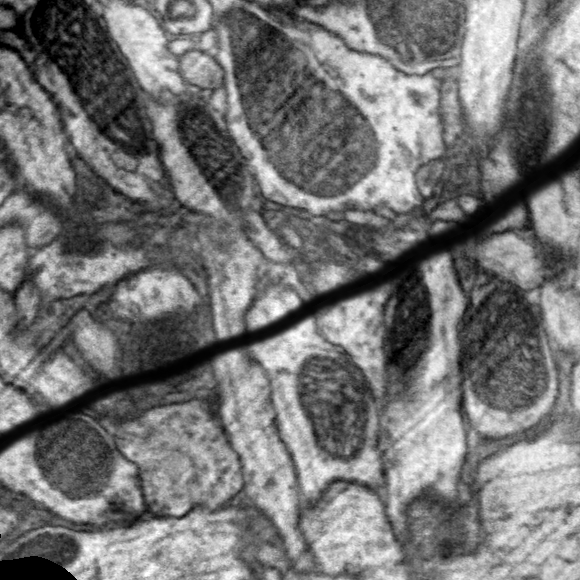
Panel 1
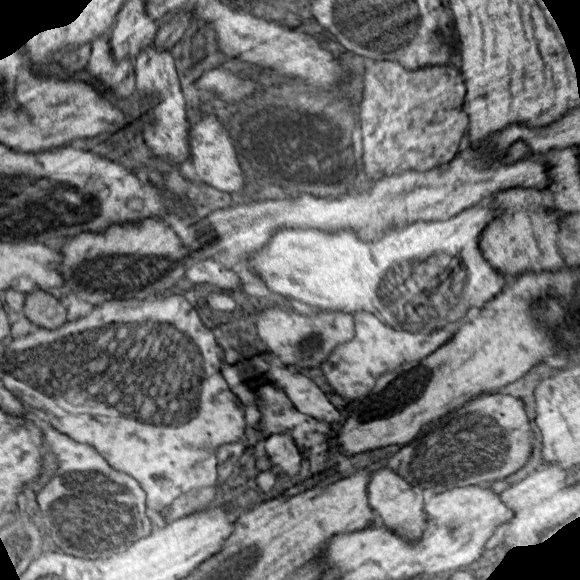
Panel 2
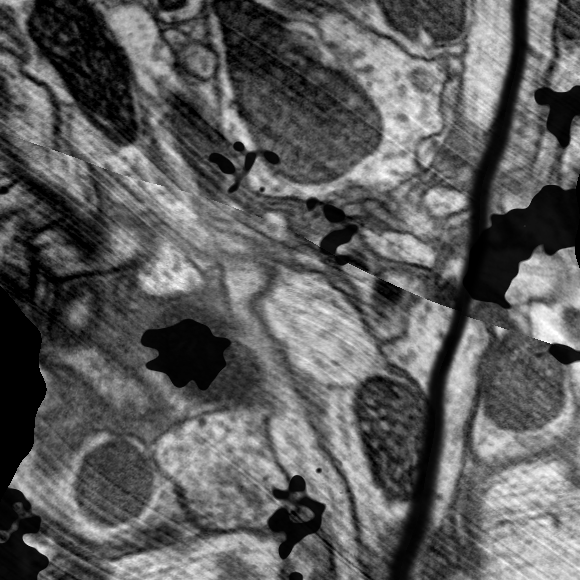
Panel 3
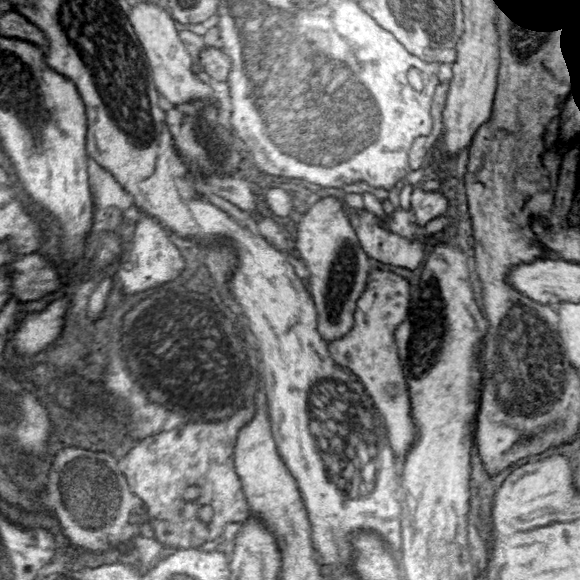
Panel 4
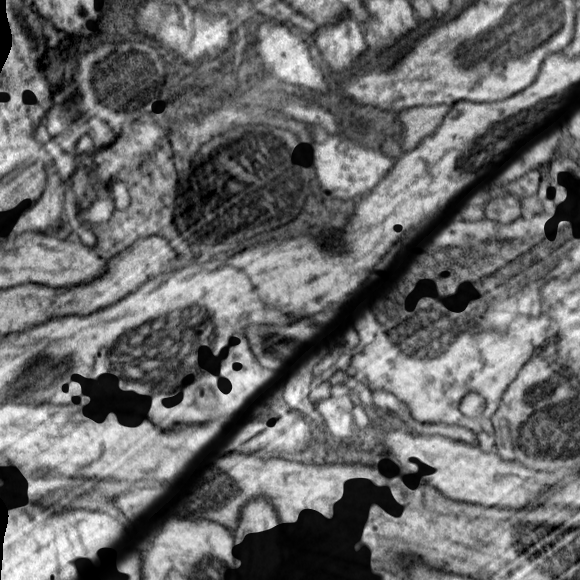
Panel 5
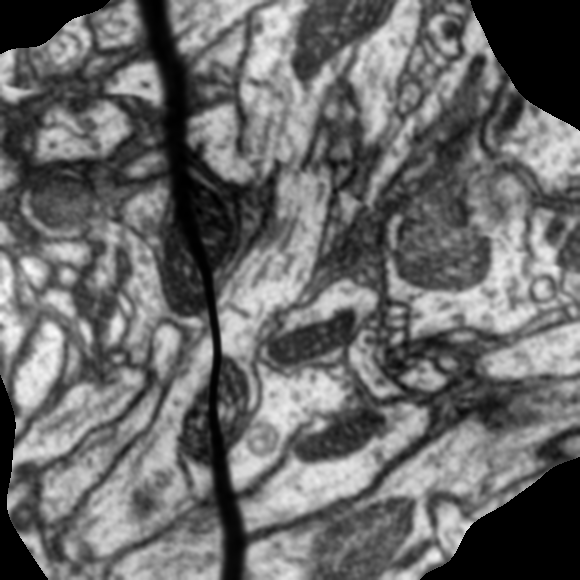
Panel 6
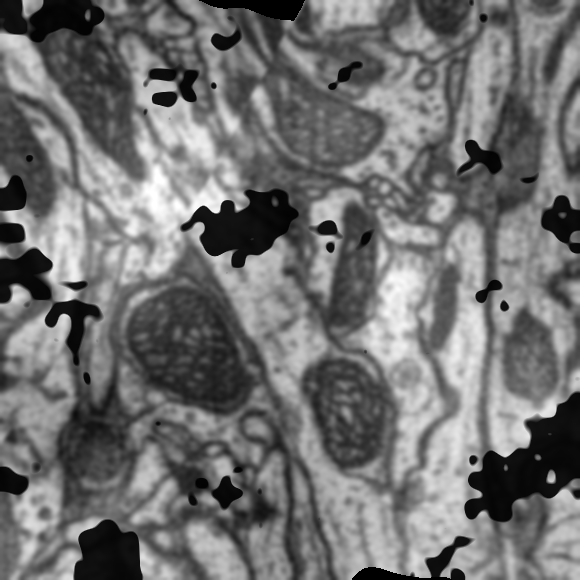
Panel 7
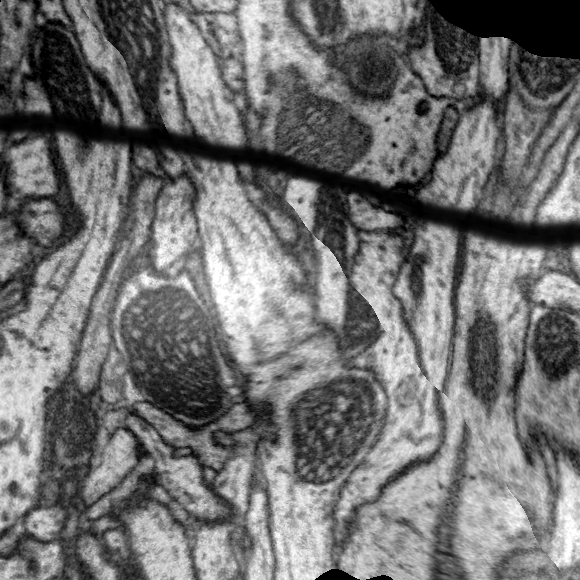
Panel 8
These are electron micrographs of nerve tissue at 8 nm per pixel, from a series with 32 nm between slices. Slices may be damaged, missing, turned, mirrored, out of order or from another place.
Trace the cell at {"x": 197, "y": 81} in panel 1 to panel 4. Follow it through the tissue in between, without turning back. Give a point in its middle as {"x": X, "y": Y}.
{"x": 218, "y": 65}

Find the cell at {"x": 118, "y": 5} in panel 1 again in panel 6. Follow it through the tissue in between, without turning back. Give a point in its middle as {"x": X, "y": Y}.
{"x": 382, "y": 57}

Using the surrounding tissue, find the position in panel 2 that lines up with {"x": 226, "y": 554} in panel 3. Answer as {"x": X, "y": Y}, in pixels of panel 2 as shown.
{"x": 487, "y": 80}

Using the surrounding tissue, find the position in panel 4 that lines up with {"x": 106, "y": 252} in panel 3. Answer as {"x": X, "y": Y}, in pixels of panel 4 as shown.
{"x": 89, "y": 263}

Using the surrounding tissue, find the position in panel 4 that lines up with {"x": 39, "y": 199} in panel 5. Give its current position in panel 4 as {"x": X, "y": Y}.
{"x": 196, "y": 576}

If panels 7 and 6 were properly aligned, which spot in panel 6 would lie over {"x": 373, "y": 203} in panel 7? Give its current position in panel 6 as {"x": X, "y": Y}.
{"x": 371, "y": 324}

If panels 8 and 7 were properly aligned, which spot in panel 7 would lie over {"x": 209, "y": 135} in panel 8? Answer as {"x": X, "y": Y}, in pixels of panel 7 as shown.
{"x": 189, "y": 161}

